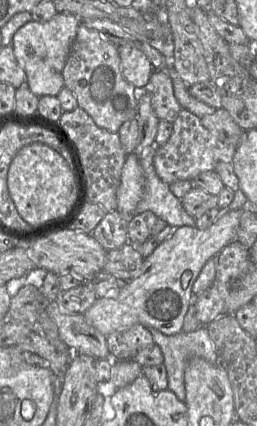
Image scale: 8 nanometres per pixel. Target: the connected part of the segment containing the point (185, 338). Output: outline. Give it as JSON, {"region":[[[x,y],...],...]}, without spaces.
{"region":[[[205,326],[192,332],[180,332],[167,336],[149,328],[154,344],[160,347],[166,367],[168,390],[172,391],[181,402],[185,402],[186,391],[184,371],[188,361],[200,357],[211,364],[218,364],[216,348]]]}

